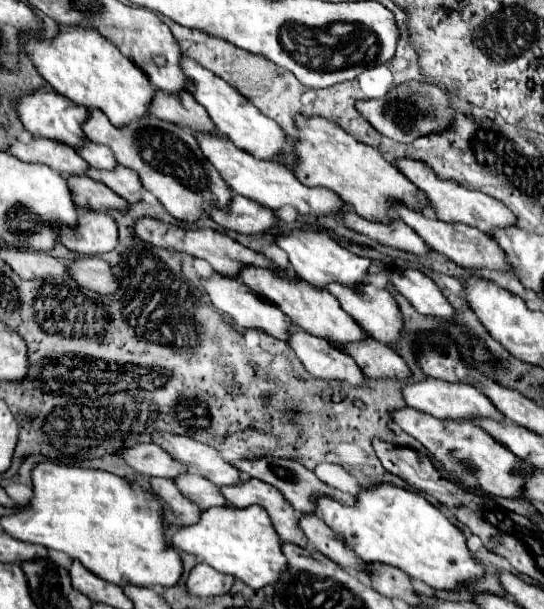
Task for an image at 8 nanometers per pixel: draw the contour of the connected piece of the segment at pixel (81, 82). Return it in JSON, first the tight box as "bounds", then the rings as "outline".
{"bounds":[24,26,156,128],"outline":[[[74,26],[68,28],[68,32],[60,32],[50,42],[32,38],[24,48],[38,72],[58,94],[88,110],[102,110],[116,128],[124,128],[132,120],[150,114],[150,106],[156,94],[152,82],[138,66],[134,66],[134,62],[122,58],[122,54],[118,54],[110,42],[102,42],[94,30],[78,30]]]}

